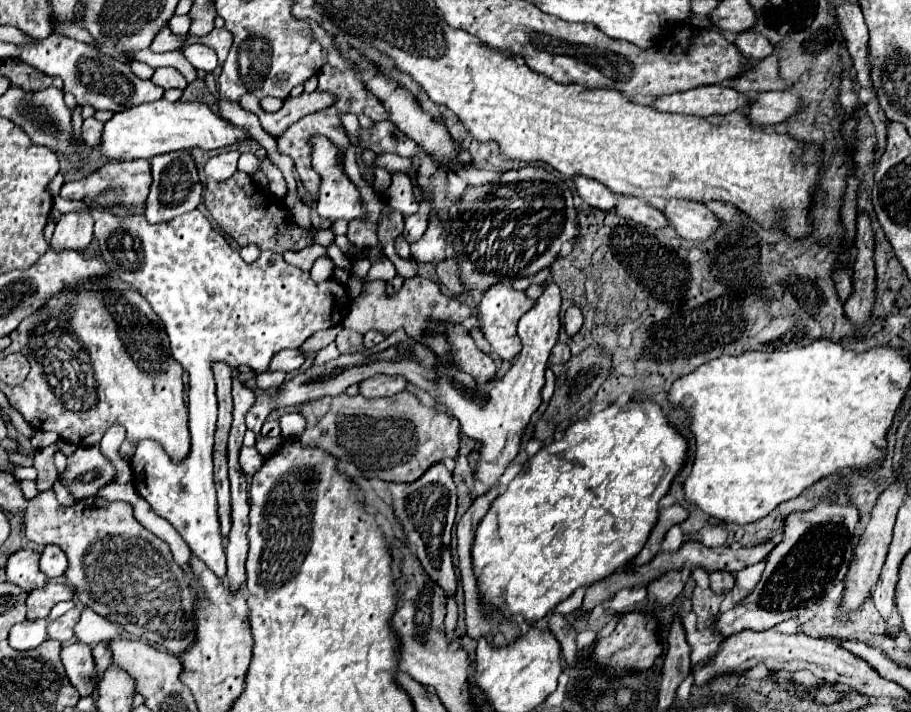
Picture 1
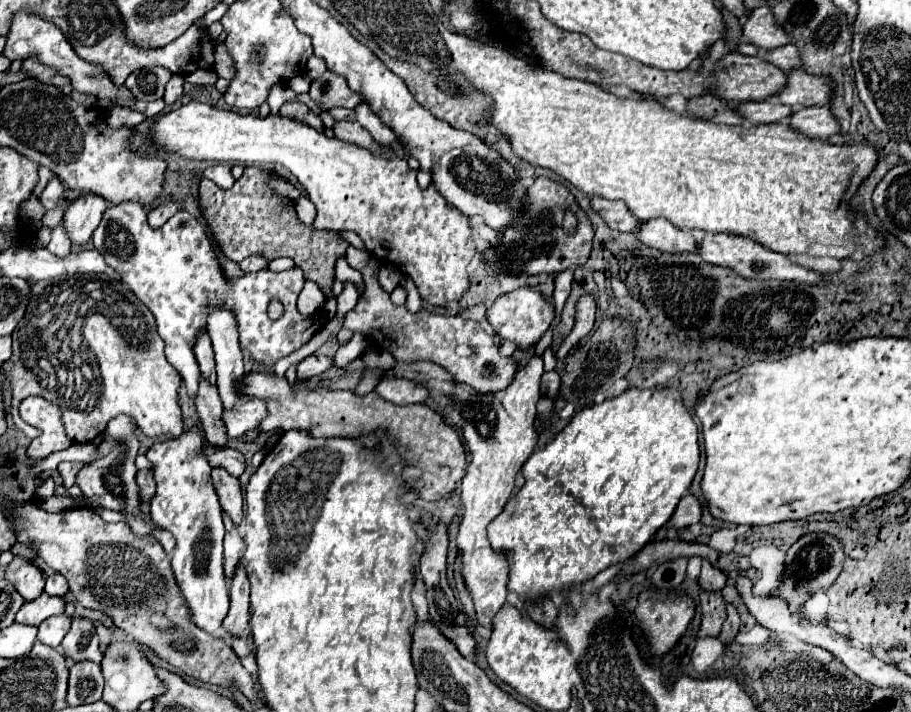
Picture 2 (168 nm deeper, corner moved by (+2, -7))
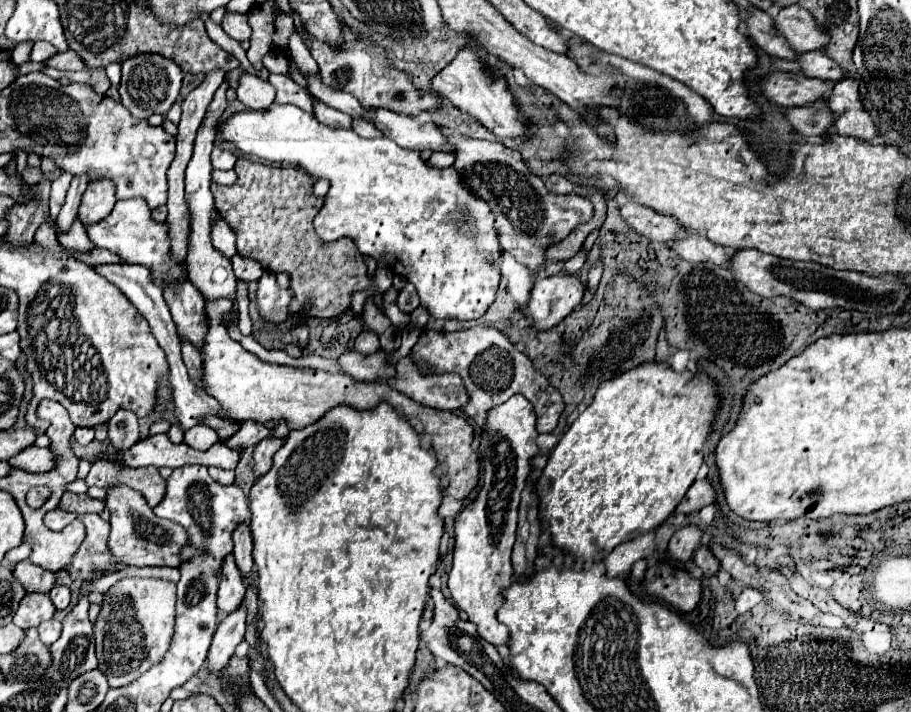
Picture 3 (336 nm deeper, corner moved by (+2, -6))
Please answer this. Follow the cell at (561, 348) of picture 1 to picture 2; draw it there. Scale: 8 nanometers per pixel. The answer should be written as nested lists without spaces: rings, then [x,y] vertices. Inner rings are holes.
[[[584,296],[580,298],[578,302],[578,310],[576,310],[576,324],[572,328],[572,332],[566,336],[564,344],[558,348],[556,352],[556,358],[558,360],[564,360],[570,352],[572,346],[576,346],[580,342],[580,338],[584,338],[590,330],[592,330],[592,324],[594,324],[594,312],[596,312],[596,302],[592,296]]]

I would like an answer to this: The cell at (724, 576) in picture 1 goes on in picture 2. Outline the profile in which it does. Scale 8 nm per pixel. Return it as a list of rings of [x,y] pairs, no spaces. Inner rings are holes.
[[[702,560],[702,572],[700,572],[698,584],[706,592],[720,592],[726,586],[726,574],[720,568],[712,566],[710,562]]]

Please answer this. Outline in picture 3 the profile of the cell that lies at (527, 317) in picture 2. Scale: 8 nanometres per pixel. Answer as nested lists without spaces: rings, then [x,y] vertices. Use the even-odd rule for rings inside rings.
[[[564,273],[536,279],[524,315],[534,317],[534,327],[550,329],[582,303],[584,293],[586,281],[580,281],[578,275]]]

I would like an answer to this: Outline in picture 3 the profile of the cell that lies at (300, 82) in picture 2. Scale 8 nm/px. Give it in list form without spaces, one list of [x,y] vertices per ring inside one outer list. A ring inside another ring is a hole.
[[[270,51],[262,57],[262,65],[270,71],[270,73],[286,73],[288,75],[288,59],[282,53]]]

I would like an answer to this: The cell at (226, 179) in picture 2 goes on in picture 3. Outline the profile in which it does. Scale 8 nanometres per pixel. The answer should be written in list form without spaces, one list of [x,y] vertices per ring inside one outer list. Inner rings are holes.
[[[216,147],[214,151],[212,151],[212,167],[214,169],[234,169],[234,163],[236,163],[236,157],[234,157],[234,153],[230,153],[230,151],[226,151],[226,149],[220,149],[220,147]]]

